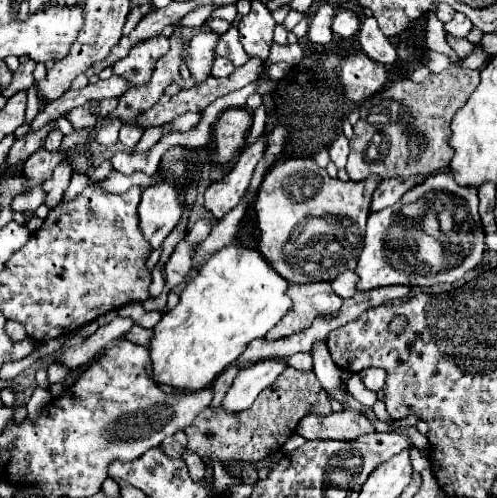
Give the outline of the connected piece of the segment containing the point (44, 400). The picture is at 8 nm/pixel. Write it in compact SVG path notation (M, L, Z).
M37 387L26 406L28 416L34 418L51 400L53 397L49 390Z

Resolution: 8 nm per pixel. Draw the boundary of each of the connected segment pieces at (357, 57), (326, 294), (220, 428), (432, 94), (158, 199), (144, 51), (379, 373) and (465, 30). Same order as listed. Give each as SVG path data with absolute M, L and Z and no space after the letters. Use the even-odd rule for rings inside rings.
M355 52L345 60L339 78L345 90L345 98L355 104L363 104L385 86L387 70L381 62L371 60L365 52Z
M311 282L303 286L293 284L289 294L293 298L293 308L267 332L267 340L277 340L301 332L303 328L311 326L317 316L333 314L343 306L343 298L333 292L331 282Z
M287 368L273 382L273 386L265 388L259 394L259 398L253 402L249 410L235 412L235 414L227 412L221 406L203 410L199 418L195 418L195 422L185 430L189 440L187 450L203 460L219 460L221 464L231 460L257 462L283 450L287 438L295 434L299 420L307 414L317 414L317 416L331 414L329 394L319 384L313 370L305 372L297 368Z
M461 62L433 74L423 82L399 80L381 90L361 106L361 118L353 126L351 154L345 166L351 180L363 180L371 174L387 178L407 178L413 174L435 174L449 166L455 150L449 146L451 122L479 84L479 70L465 70Z
M159 182L151 190L143 190L139 204L139 228L151 250L157 250L179 222L179 194L171 182Z
M157 34L153 38L137 42L129 54L113 64L115 74L127 74L133 80L133 86L139 82L147 82L147 74L151 74L151 66L169 50L169 38Z
M367 368L363 372L359 372L359 376L363 378L365 386L373 392L381 392L385 388L385 382L387 382L387 372L381 370L381 368Z
M457 12L455 18L445 24L445 32L455 34L455 36L467 36L471 30L473 30L473 22L461 12Z

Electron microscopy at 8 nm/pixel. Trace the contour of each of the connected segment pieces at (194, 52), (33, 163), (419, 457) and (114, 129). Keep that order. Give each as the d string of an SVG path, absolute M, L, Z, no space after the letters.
M199 32L197 36L193 36L189 40L189 54L185 58L189 70L191 70L191 78L199 84L205 82L211 76L211 66L217 58L215 54L215 46L219 42L219 34L217 32Z
M41 148L35 154L31 154L27 158L27 162L23 164L23 174L27 174L27 178L31 178L27 190L33 188L35 184L43 184L47 178L51 178L55 166L59 162L63 162L65 158L67 158L67 152L63 152L63 150L53 150L51 152L51 150Z
M413 448L413 452L411 452L411 462L413 462L413 470L415 472L423 472L425 468L429 468L429 460L417 450L417 448Z
M111 122L109 126L103 126L101 130L95 132L95 140L107 148L115 146L117 144L117 134L119 134L119 128L121 128L121 122Z

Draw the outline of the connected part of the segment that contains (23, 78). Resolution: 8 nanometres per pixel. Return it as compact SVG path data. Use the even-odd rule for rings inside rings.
M33 60L21 64L19 70L13 74L11 86L9 86L7 90L3 90L3 96L5 96L5 98L11 98L11 96L13 96L15 92L19 92L19 90L29 90L29 88L33 86L33 82L35 82L35 78L33 78L35 66L37 66L37 62L33 62Z

